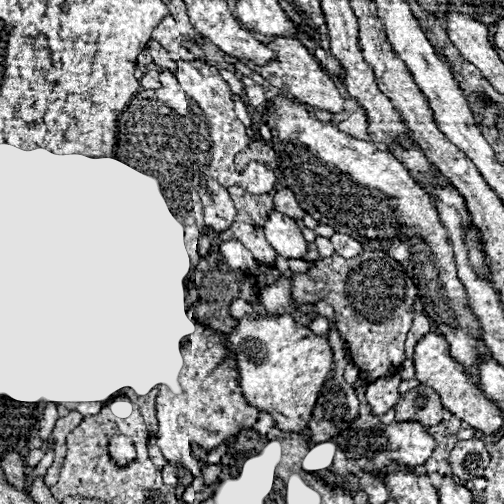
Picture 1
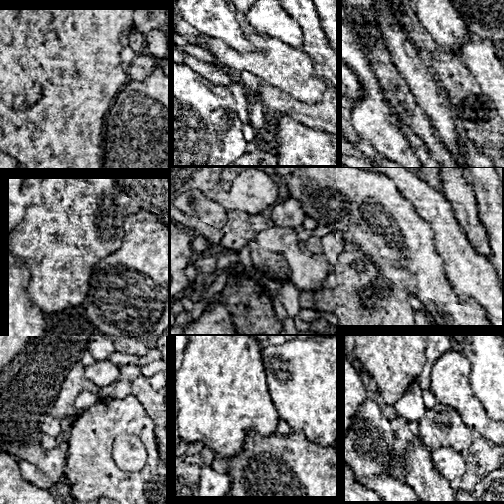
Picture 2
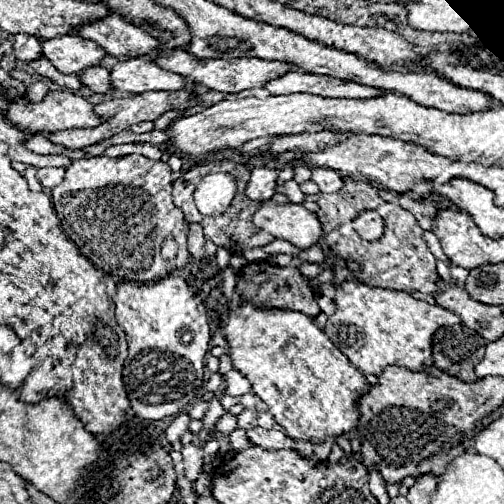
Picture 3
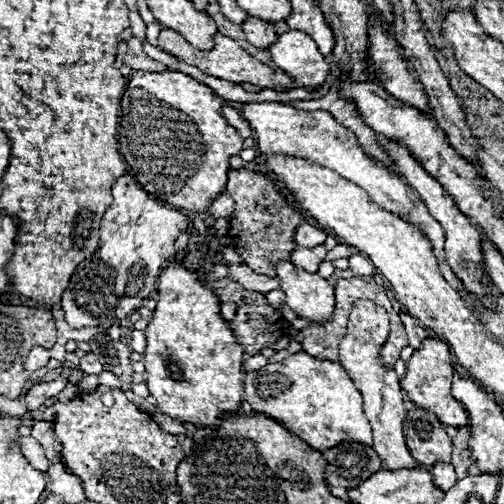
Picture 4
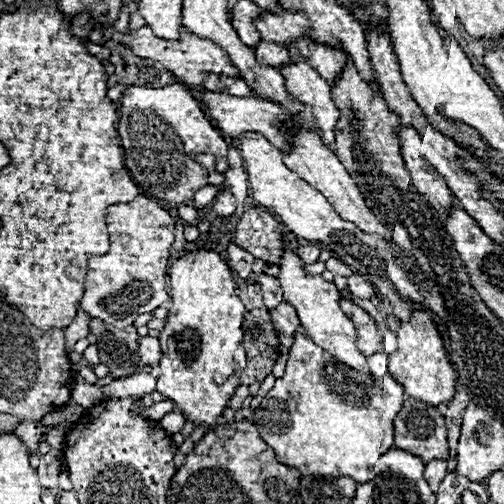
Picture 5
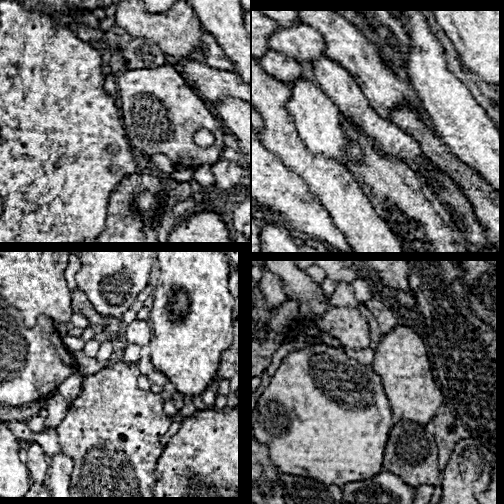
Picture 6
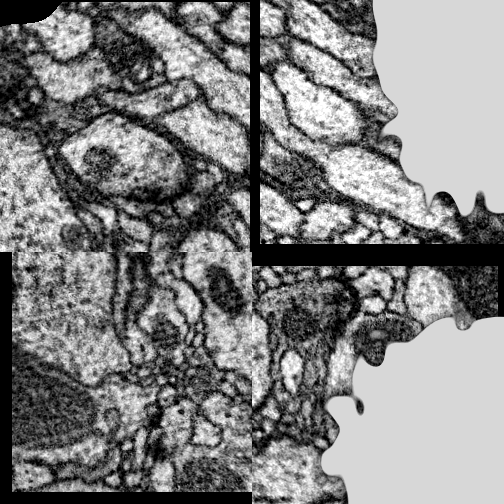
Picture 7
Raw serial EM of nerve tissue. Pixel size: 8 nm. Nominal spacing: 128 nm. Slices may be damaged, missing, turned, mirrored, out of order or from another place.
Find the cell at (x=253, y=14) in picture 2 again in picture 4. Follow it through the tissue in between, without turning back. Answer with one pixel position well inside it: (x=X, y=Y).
(x=297, y=53)

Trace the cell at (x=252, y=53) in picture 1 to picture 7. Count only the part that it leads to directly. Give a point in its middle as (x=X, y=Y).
(x=68, y=35)

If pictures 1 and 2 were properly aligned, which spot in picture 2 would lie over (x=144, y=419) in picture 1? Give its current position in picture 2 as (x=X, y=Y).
(x=154, y=417)

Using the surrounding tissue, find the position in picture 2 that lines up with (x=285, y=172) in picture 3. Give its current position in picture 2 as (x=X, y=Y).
(x=317, y=221)

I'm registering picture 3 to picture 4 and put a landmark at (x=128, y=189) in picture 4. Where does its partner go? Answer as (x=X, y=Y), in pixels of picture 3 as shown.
(x=121, y=288)

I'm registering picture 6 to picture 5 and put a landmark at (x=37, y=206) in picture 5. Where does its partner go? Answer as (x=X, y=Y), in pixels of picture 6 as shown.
(x=36, y=185)

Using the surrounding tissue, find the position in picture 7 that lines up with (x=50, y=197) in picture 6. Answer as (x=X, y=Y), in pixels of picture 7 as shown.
(x=54, y=264)

